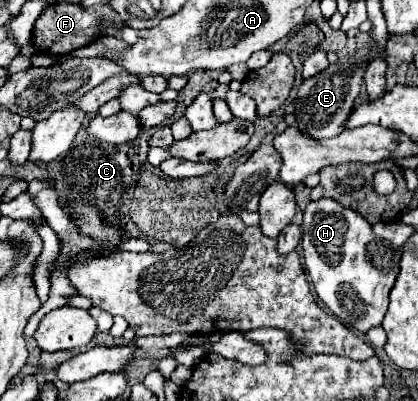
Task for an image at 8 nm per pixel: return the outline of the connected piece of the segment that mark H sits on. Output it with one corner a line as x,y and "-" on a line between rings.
322,198
306,206
302,222
302,248
304,248
304,264
318,298
330,308
330,312
342,324
352,326
360,334
366,334
370,328
382,324
384,314
388,310
388,294
400,272
402,248
396,248
388,240
376,236
372,226
358,212
344,208
342,204
330,198

